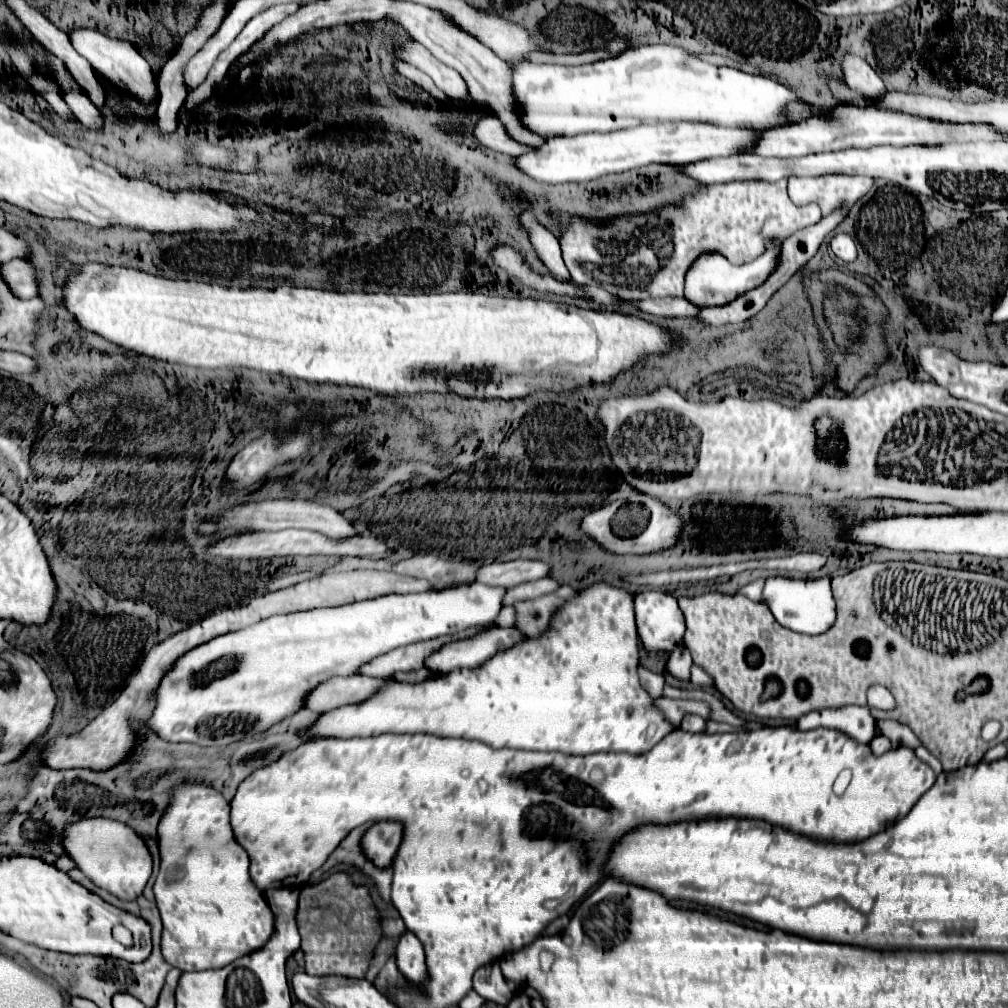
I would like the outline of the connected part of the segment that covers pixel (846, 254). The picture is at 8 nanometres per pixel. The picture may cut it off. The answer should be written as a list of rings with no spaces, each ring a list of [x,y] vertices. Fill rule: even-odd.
[[[835,234],[831,238],[831,250],[837,258],[841,258],[843,262],[853,262],[857,258],[857,248],[855,248],[855,240],[849,234]]]

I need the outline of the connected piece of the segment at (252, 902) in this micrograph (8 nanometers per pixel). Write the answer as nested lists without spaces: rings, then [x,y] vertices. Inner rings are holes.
[[[181,782],[171,790],[171,802],[157,826],[161,870],[153,892],[163,920],[161,954],[173,968],[183,972],[223,968],[225,964],[261,948],[273,932],[273,912],[261,890],[249,878],[249,856],[233,836],[229,812],[231,806],[217,788],[207,786],[205,782]]]

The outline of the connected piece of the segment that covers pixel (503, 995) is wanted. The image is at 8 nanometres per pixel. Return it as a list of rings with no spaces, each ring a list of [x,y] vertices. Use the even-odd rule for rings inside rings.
[[[495,960],[491,964],[485,964],[483,968],[479,968],[475,972],[475,976],[473,976],[473,990],[479,996],[483,996],[485,1000],[495,1000],[501,1006],[505,1006],[513,998],[511,990],[505,984],[503,974],[501,974],[499,960]]]

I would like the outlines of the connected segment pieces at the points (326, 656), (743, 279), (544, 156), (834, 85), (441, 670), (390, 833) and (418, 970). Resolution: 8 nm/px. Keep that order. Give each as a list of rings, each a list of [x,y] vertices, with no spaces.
[[[473,582],[447,590],[387,594],[349,606],[271,616],[245,630],[209,640],[175,660],[153,692],[155,706],[147,726],[167,742],[225,746],[243,740],[297,712],[301,696],[329,676],[357,674],[361,664],[397,646],[491,624],[501,610],[503,594],[501,588]]]
[[[775,246],[765,252],[765,256],[757,258],[753,264],[745,266],[733,266],[729,260],[719,252],[705,252],[701,254],[685,274],[685,298],[697,306],[697,308],[709,308],[709,306],[725,306],[739,298],[741,294],[759,288],[765,284],[765,280],[777,270],[781,256],[781,246]]]
[[[643,124],[629,130],[617,130],[611,134],[577,134],[575,138],[555,136],[545,140],[531,152],[525,152],[513,160],[513,166],[525,176],[545,184],[561,182],[587,182],[605,174],[625,172],[647,164],[685,164],[703,158],[733,156],[757,142],[759,132],[741,128],[721,128],[711,124]]]
[[[829,80],[829,88],[833,90],[833,94],[835,96],[839,96],[843,102],[847,102],[847,104],[861,104],[861,106],[867,106],[869,102],[865,102],[865,100],[861,100],[847,84],[841,84],[839,80]]]
[[[515,626],[485,628],[471,638],[455,640],[441,646],[425,660],[425,666],[435,674],[447,674],[455,668],[477,668],[485,660],[489,660],[489,656],[495,656],[497,652],[517,644],[519,640],[521,632]]]
[[[379,820],[375,822],[361,838],[361,848],[367,860],[371,860],[377,868],[391,868],[397,848],[403,840],[403,824],[395,820]]]
[[[405,932],[395,948],[395,958],[397,958],[397,966],[399,972],[413,980],[413,982],[423,982],[427,972],[425,972],[425,952],[423,952],[423,944],[419,942],[419,938],[413,932]]]

